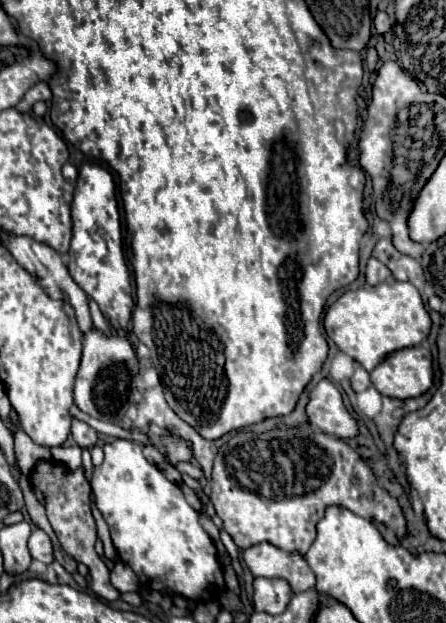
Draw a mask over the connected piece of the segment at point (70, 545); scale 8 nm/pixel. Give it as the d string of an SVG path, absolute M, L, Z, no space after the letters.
M40 460L36 462L36 468L32 472L32 488L34 492L38 494L38 488L44 496L44 508L48 512L48 520L62 544L62 548L76 560L76 562L82 562L90 568L90 576L92 576L92 590L108 600L108 602L114 602L120 598L120 592L110 584L110 572L104 564L104 560L96 554L94 550L94 542L96 542L96 524L94 524L94 518L92 518L92 512L90 512L90 484L88 480L84 478L84 472L82 468L78 470L68 470L64 468L62 464L56 464L56 462L50 462L50 460Z

